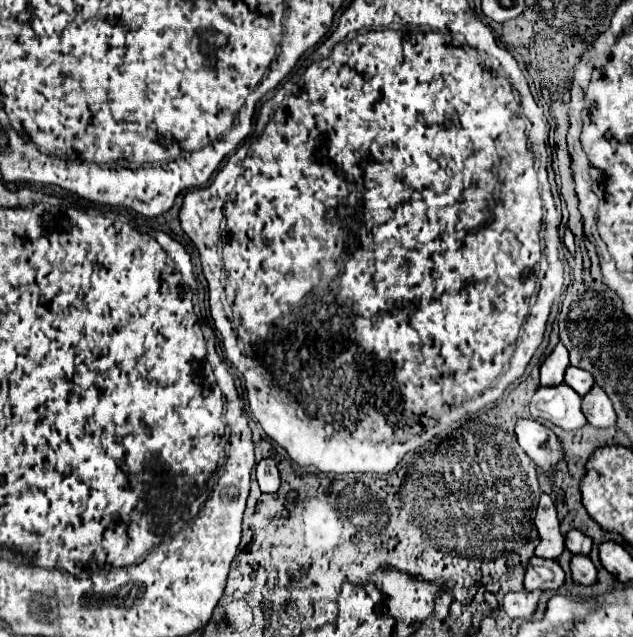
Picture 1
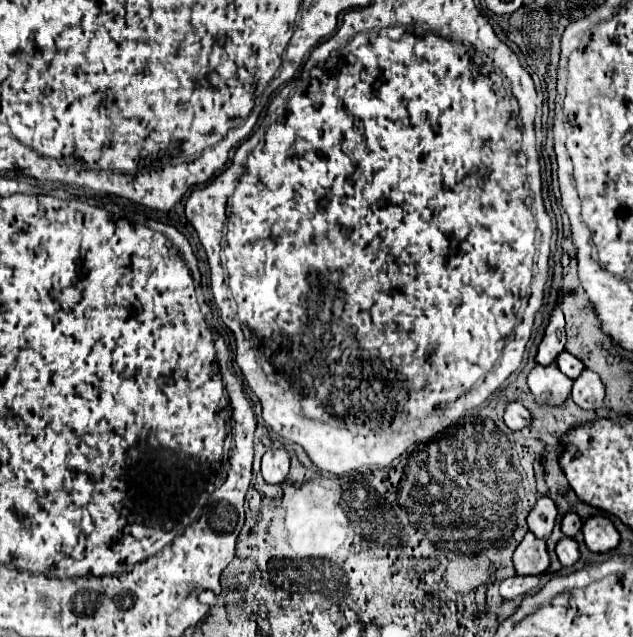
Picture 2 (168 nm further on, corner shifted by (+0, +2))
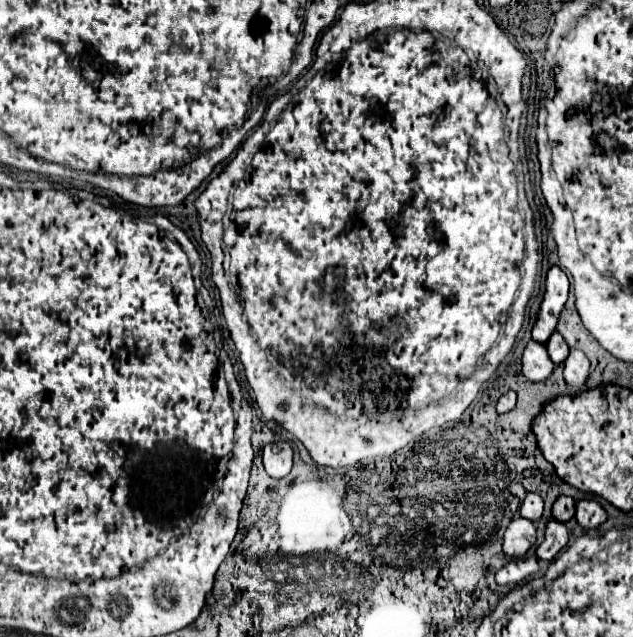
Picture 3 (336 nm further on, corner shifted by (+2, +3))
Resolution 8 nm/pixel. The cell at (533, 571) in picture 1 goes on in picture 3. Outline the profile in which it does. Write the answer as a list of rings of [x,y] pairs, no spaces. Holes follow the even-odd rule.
[[[514,516],[510,520],[510,526],[504,532],[504,552],[510,558],[522,558],[526,556],[528,548],[536,542],[536,528],[528,518]]]

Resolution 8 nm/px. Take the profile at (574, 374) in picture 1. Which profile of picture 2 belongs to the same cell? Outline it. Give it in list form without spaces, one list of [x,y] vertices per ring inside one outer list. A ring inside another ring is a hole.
[[[566,351],[558,355],[556,365],[558,365],[558,369],[560,369],[566,377],[570,377],[570,379],[576,379],[576,375],[580,375],[580,371],[584,371],[584,363],[580,363],[580,359],[576,359],[574,355],[570,355],[570,353],[566,353]]]

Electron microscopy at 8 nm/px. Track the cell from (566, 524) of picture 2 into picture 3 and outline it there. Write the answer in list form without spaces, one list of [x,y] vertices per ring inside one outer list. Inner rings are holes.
[[[558,496],[554,506],[552,506],[552,516],[558,518],[560,522],[568,522],[576,512],[576,502],[570,496]]]

